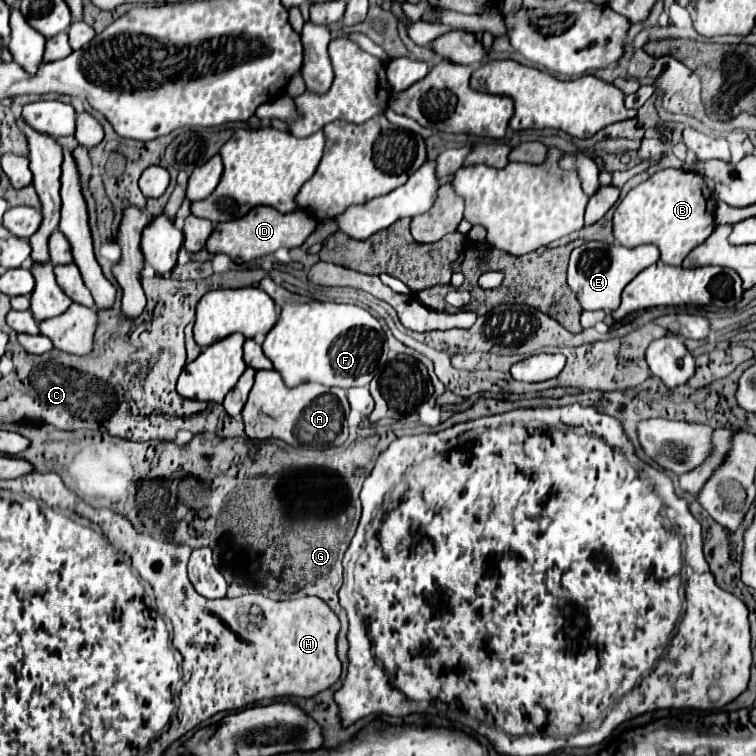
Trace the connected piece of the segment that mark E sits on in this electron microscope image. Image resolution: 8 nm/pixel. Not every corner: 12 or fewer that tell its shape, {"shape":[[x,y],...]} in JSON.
{"shape":[[654,244],[574,248],[568,286],[584,310],[614,312],[622,290],[658,262]]}

